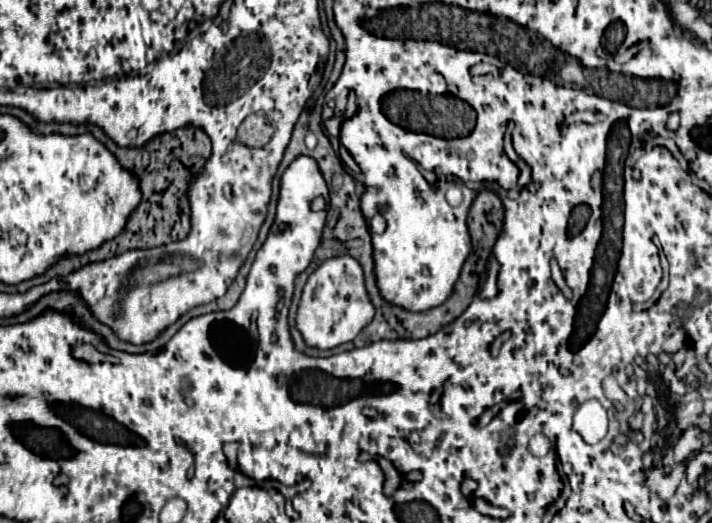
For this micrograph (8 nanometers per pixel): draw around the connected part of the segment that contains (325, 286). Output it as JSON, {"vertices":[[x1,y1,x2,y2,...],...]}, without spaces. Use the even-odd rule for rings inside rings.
{"vertices":[[350,255,328,259,308,277,298,309,298,329,304,341,316,349,332,349,352,341,374,319,376,311,364,285,362,265]]}

